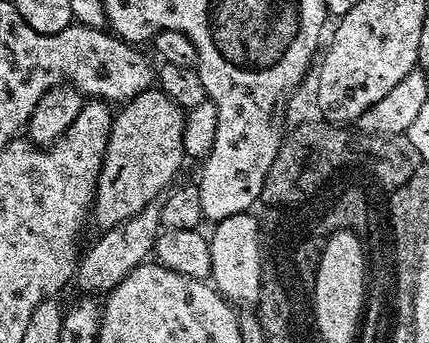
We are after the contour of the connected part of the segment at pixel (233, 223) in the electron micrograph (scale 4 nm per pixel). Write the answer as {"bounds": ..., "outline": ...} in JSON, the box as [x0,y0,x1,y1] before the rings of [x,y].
{"bounds":[210,213,266,305],"outline":[[[245,213],[226,217],[220,223],[215,224],[210,231],[210,259],[212,265],[212,274],[210,282],[229,303],[239,305],[239,303],[248,303],[244,305],[254,305],[260,296],[260,278],[266,266],[264,255],[260,252],[260,239],[262,240],[261,220],[255,219],[255,214]]]}

